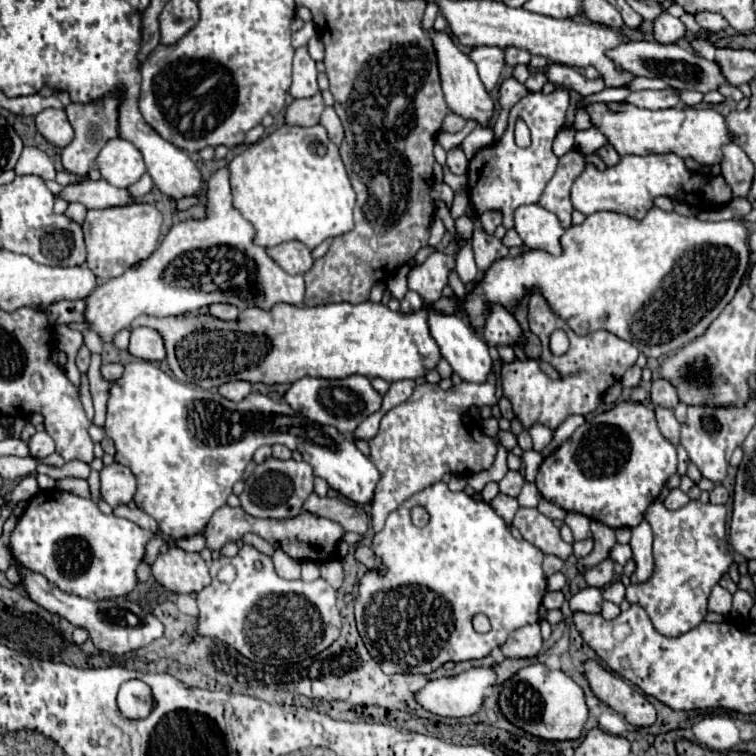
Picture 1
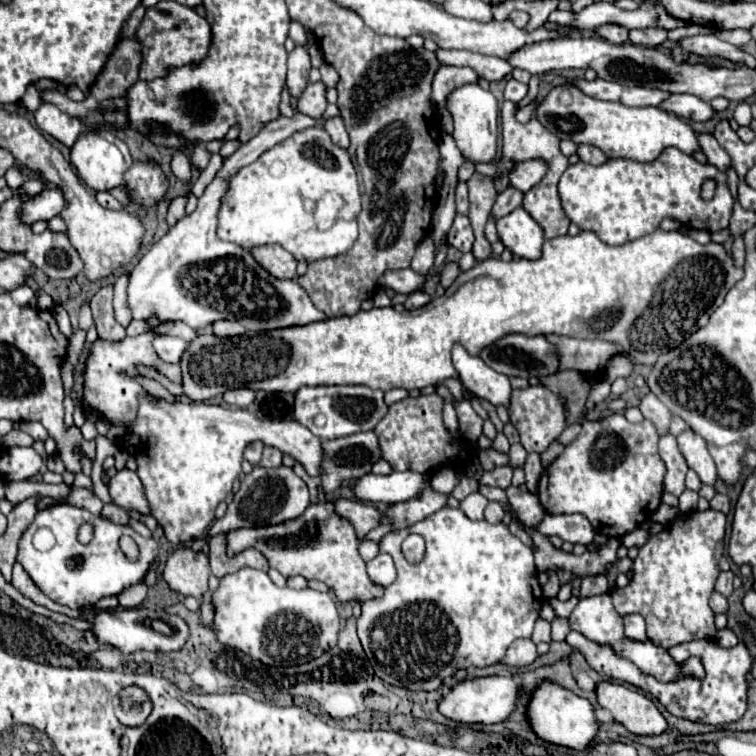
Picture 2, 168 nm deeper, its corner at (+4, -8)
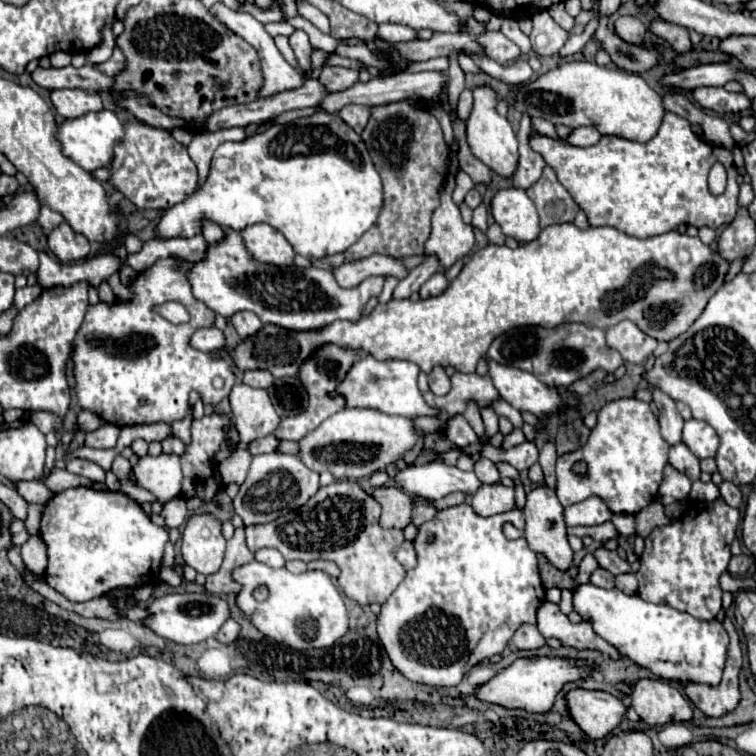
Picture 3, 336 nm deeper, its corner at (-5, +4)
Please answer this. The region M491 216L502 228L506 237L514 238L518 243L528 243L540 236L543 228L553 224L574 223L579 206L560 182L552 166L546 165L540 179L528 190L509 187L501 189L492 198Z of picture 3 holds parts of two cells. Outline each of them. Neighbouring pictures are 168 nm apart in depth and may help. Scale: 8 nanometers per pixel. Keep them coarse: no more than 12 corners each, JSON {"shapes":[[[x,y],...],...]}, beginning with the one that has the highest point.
{"shapes":[[[546,165],[526,194],[540,227],[574,223],[579,206]],[[501,189],[491,216],[506,237],[540,236],[540,217],[526,190]]]}

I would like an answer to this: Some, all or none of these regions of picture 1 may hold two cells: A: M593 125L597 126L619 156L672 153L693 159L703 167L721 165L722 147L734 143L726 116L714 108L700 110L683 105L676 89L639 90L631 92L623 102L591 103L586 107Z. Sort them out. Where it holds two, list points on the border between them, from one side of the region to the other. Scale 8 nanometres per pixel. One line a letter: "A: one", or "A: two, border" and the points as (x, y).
A: two, border (624, 101), (648, 109), (682, 105)

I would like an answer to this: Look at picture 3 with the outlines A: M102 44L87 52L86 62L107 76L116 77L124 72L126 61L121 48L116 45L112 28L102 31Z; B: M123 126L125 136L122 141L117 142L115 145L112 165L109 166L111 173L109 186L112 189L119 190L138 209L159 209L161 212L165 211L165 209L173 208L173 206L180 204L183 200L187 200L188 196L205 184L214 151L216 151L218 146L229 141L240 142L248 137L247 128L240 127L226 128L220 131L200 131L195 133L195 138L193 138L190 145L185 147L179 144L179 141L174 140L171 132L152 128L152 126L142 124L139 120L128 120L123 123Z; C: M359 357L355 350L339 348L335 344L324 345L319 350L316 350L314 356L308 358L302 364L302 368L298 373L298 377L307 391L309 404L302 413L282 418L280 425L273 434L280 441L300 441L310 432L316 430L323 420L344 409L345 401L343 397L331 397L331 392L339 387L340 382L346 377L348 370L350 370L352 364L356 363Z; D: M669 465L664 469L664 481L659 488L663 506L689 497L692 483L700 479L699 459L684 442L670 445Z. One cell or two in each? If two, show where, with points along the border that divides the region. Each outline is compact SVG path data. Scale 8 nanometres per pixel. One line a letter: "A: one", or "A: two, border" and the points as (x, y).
A: two, border (116, 45), (111, 55), (96, 66)
B: two, border (187, 147), (187, 154), (195, 166), (198, 176), (197, 188)
C: one
D: two, border (668, 465), (683, 473), (692, 482)

